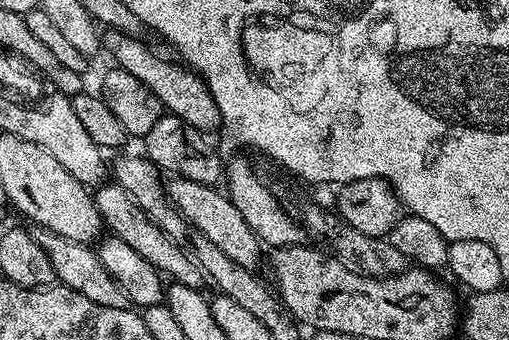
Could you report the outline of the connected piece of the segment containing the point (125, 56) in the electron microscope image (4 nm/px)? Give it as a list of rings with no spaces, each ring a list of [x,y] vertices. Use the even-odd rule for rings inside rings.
[[[110,32],[107,35],[104,38],[104,46],[107,51],[110,49],[114,53],[114,58],[118,61],[115,63],[121,69],[132,72],[132,76],[136,76],[136,80],[148,84],[148,88],[152,88],[152,92],[156,92],[163,111],[175,114],[180,120],[192,124],[192,128],[203,132],[211,132],[210,130],[223,125],[220,108],[216,108],[216,100],[210,95],[210,90],[201,74],[190,68],[177,70],[172,63],[161,62],[142,43],[143,39],[141,37],[117,32]]]

